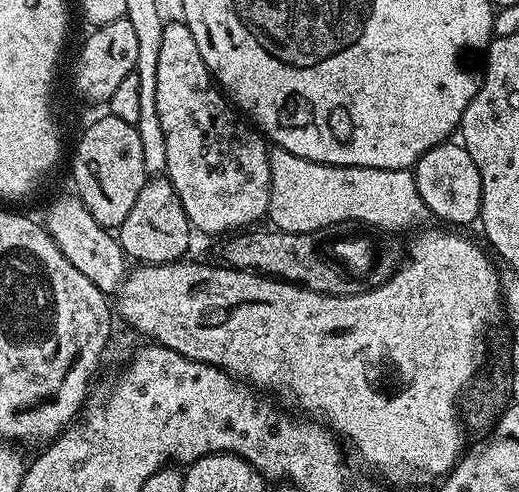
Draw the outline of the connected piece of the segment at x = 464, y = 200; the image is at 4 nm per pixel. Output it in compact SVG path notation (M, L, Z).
M448 140L439 146L429 148L425 156L415 161L413 173L417 192L432 219L440 218L443 221L440 223L450 224L455 228L463 228L459 226L467 226L470 222L473 224L479 222L481 172L477 172L473 156L469 156L469 152L458 141Z

